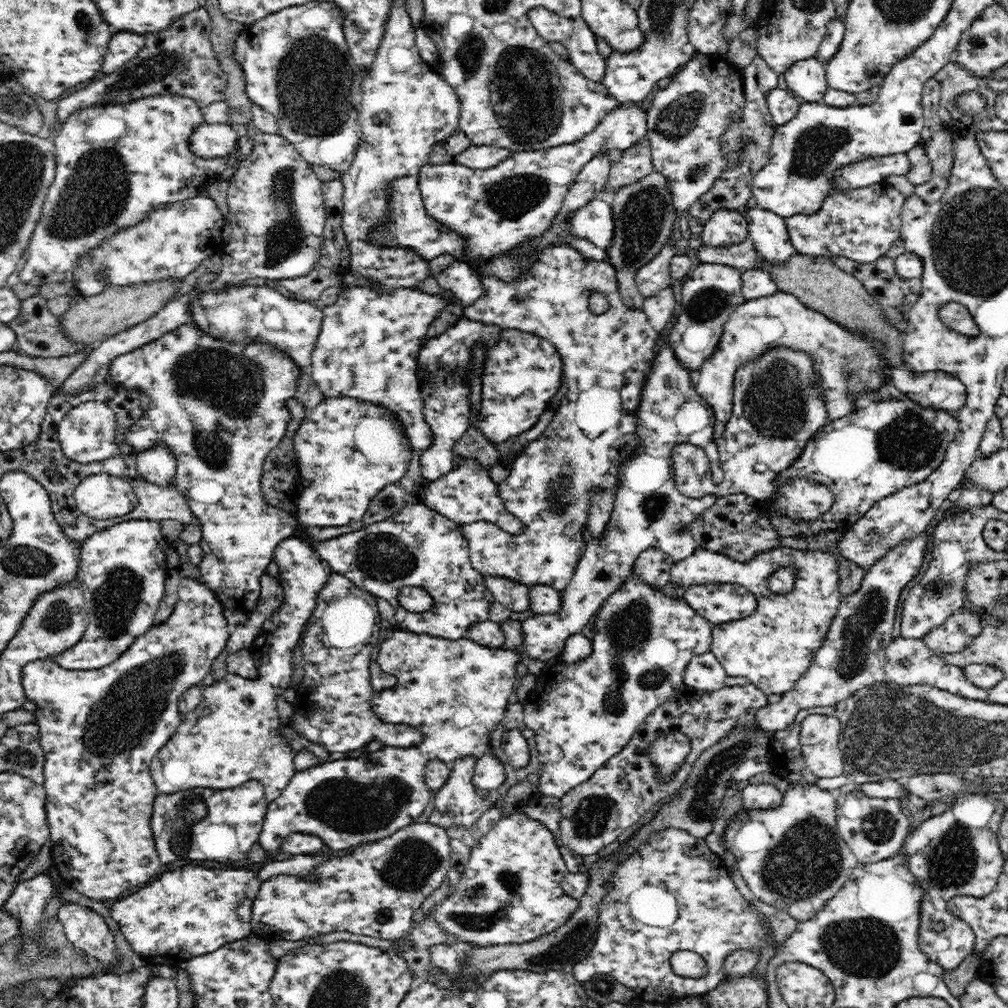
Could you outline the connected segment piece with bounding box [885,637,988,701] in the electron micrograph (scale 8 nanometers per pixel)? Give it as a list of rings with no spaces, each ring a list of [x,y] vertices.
[[[896,638],[886,648],[885,676],[886,680],[898,686],[912,684],[928,684],[934,688],[947,689],[955,695],[966,697],[970,700],[987,701],[988,691],[972,684],[964,675],[963,667],[946,663],[946,660],[937,656],[923,640]]]

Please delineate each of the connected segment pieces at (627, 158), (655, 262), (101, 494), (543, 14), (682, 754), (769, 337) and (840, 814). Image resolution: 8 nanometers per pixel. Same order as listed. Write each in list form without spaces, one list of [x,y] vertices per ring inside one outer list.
[[[644,139],[623,151],[620,161],[611,166],[603,190],[616,192],[619,188],[642,180],[644,176],[650,175],[652,172],[655,171],[651,158],[650,143]]]
[[[668,241],[663,249],[636,272],[636,286],[644,298],[656,296],[661,290],[672,286],[672,277],[669,271],[672,258],[678,254],[678,247]]]
[[[107,473],[87,476],[75,486],[73,495],[77,509],[96,520],[119,518],[138,504],[129,481]]]
[[[536,7],[528,12],[528,17],[537,33],[546,42],[561,42],[569,53],[569,61],[575,68],[582,73],[588,80],[602,83],[602,76],[606,70],[606,59],[596,49],[595,34],[585,23],[584,17],[564,17],[558,15],[544,7]]]
[[[670,732],[658,736],[652,746],[646,750],[646,755],[656,765],[656,773],[662,781],[671,781],[680,765],[690,752],[689,738],[682,732]]]
[[[776,291],[770,296],[760,297],[752,300],[745,300],[739,304],[734,312],[728,317],[724,324],[722,336],[718,343],[718,348],[695,375],[696,382],[694,387],[697,393],[706,401],[714,411],[714,420],[726,423],[732,416],[733,407],[733,388],[736,381],[737,368],[741,364],[749,363],[752,359],[758,358],[763,352],[768,352],[774,347],[788,347],[792,351],[804,351],[814,359],[814,372],[816,373],[816,385],[822,391],[822,399],[826,403],[826,412],[830,421],[841,419],[851,412],[858,410],[856,398],[866,391],[878,392],[879,388],[886,385],[886,370],[889,370],[888,357],[885,352],[885,341],[877,340],[869,333],[853,332],[853,329],[845,328],[845,325],[838,324],[826,318],[821,312],[808,308],[799,301],[799,298],[782,292]]]
[[[843,789],[837,795],[836,828],[860,865],[893,858],[912,830],[898,799],[870,798],[864,791]]]

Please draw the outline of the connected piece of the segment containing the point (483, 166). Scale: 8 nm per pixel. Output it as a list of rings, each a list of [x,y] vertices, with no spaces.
[[[470,145],[462,154],[454,157],[453,162],[473,170],[486,170],[500,165],[513,153],[507,148],[494,145]]]

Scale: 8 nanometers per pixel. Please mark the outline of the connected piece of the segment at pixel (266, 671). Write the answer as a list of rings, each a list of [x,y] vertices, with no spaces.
[[[294,536],[284,539],[274,551],[273,561],[279,568],[279,580],[283,589],[283,604],[262,624],[255,642],[248,649],[257,668],[253,678],[242,678],[237,674],[226,674],[214,684],[203,688],[203,699],[196,710],[186,713],[182,724],[177,726],[174,736],[161,748],[151,763],[151,776],[159,793],[170,794],[192,788],[226,789],[236,788],[256,779],[265,789],[265,797],[276,800],[295,773],[294,749],[280,735],[282,720],[276,697],[289,689],[292,680],[292,656],[301,646],[306,624],[317,606],[320,590],[331,576],[330,569],[322,564],[315,550],[306,539]]]

